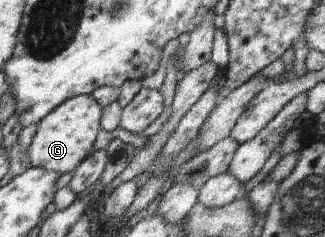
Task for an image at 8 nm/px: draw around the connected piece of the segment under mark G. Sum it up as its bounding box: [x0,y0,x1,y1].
[28,95,102,173]

